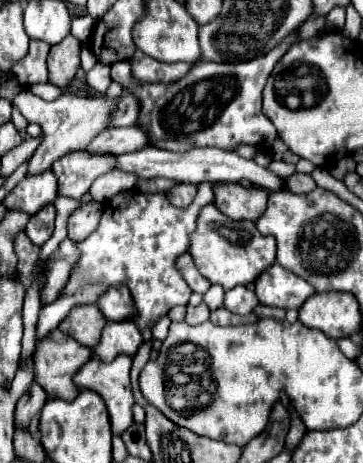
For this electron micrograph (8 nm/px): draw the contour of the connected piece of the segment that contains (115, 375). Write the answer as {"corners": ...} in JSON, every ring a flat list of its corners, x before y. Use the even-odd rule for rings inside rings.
{"corners":[[118,355,112,363,104,363,100,359,92,357,74,375,74,383,80,389,96,391,104,399,104,403,108,407,110,425,112,425,112,433,114,435,122,435,132,425,132,405,134,405,134,397,132,397,132,391,130,391,130,363,132,363,132,357,128,357,128,355]]}

